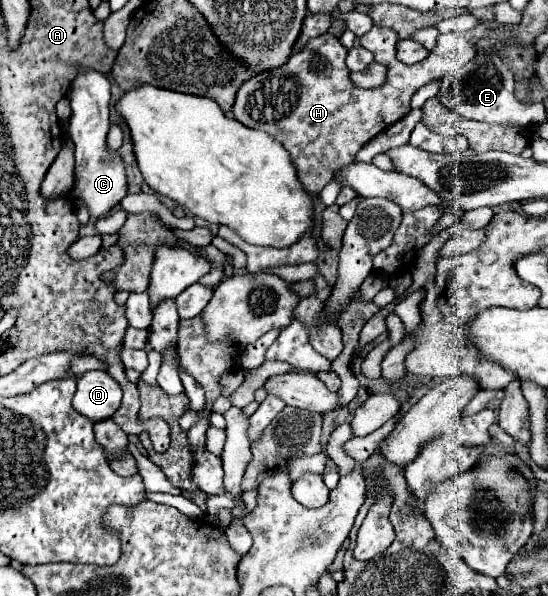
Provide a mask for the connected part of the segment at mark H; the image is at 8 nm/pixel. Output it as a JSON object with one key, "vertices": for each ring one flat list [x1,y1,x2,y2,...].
{"vertices":[[373,26,369,32,360,37,360,42,363,47,372,52,375,62,387,64,387,68,389,68,387,82,381,88,359,90,351,82,349,68,345,66,347,48,339,42,337,36,327,32,327,34,321,34,319,38,311,38,309,44,305,44,303,50,295,52,283,68,257,74,255,78,247,80,235,94,235,104,233,104,235,120,239,120,247,128,263,130,269,136,273,136,277,142,281,142,283,148,291,154,291,160,299,172,299,182,305,186,305,190,309,194,315,194,315,196,333,180,333,174,339,168,343,168,355,160,355,154,371,138,375,138,379,132,383,132,385,128,389,128,391,124,401,120,411,110,411,98,421,86,425,86,433,80,441,80,443,76,447,76,453,70,459,70,463,64,467,64,477,54,475,46,467,38,463,38,459,32,439,34,435,50,431,50,423,62,417,62,413,66,405,66,403,62,399,62,395,58,395,44,399,42,399,36,395,36,395,32,391,32,389,28]]}

